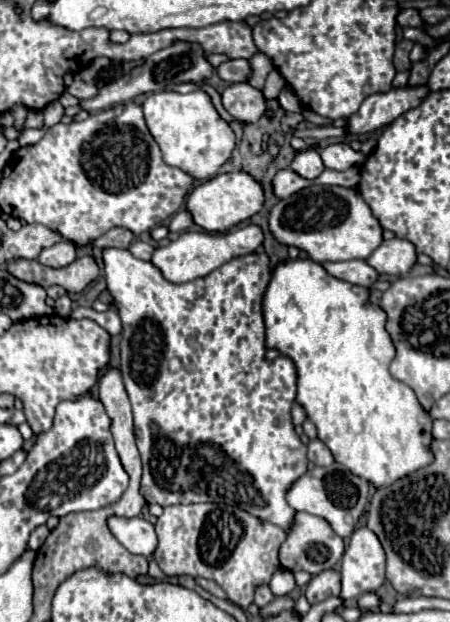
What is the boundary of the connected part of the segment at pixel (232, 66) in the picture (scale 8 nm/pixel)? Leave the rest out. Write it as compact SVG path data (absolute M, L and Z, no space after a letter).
M235 59L235 61L225 61L223 65L219 65L217 73L227 83L243 83L249 79L251 67L249 67L249 61Z

